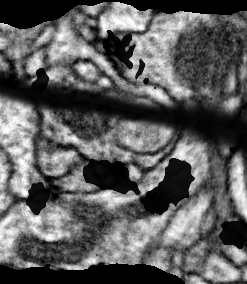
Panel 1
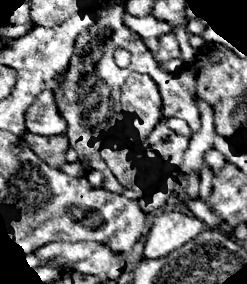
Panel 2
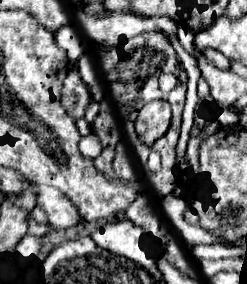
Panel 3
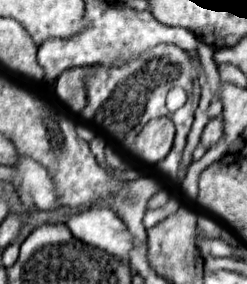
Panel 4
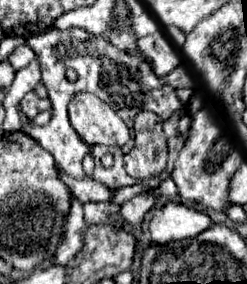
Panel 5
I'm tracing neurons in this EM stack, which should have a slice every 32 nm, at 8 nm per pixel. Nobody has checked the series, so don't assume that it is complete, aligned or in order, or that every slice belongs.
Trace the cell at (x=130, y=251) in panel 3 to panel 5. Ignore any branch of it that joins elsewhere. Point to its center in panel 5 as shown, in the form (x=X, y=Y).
(x=173, y=222)

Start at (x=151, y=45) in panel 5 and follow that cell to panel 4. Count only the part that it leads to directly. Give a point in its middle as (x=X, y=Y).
(x=70, y=85)

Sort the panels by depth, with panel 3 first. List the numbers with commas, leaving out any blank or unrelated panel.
3, 4, 1, 2, 5

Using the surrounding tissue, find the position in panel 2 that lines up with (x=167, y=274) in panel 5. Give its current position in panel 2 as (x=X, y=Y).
(x=211, y=259)

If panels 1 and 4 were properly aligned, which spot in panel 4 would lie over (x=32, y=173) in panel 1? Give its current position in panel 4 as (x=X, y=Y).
(x=62, y=62)

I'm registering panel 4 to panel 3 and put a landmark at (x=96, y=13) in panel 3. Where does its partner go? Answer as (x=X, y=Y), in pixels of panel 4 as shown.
(x=127, y=13)

